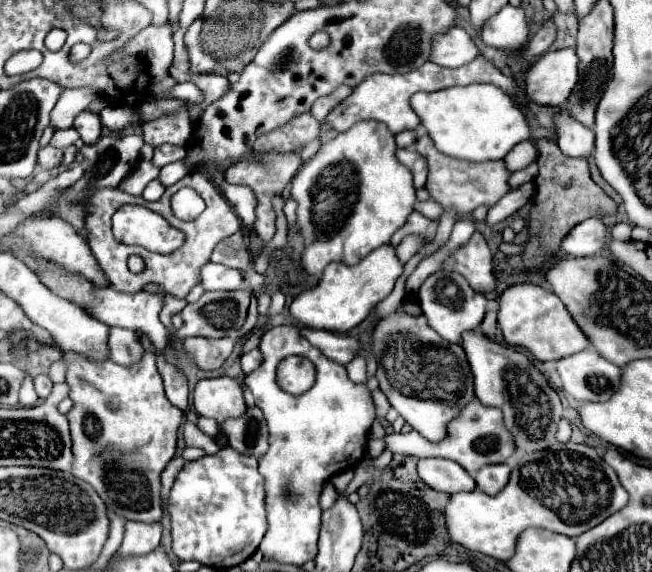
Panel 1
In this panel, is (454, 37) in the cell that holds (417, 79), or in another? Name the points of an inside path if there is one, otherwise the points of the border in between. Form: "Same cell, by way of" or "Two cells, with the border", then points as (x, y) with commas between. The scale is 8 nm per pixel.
Two cells, with the border (429, 61), (445, 68), (458, 68), (474, 60), (482, 51)

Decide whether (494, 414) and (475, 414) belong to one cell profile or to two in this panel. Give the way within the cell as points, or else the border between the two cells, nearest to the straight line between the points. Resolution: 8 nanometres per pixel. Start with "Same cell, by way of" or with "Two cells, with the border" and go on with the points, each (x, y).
Same cell, by way of (485, 415)

